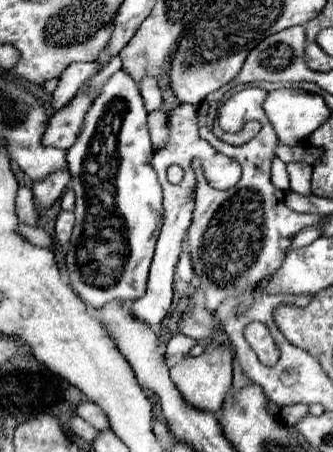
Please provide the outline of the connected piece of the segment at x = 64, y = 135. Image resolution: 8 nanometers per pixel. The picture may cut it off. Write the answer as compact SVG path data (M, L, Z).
M82 87L66 107L56 111L50 117L46 135L42 139L44 145L54 145L58 149L68 151L76 143L76 137L82 131L84 117L88 113L88 109L92 107L96 95L98 95L96 91L88 91L86 87Z

